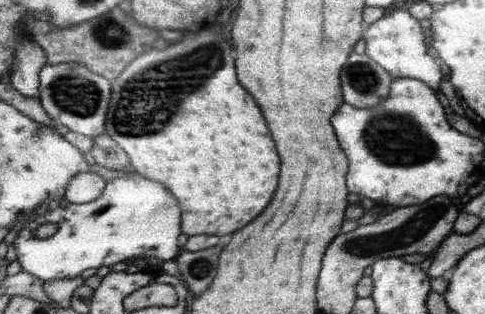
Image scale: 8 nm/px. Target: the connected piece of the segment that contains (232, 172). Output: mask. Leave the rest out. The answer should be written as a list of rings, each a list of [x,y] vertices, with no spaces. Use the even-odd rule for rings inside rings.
[[[216,28],[202,30],[202,34],[184,33],[186,36],[180,38],[178,44],[166,48],[166,50],[152,50],[140,58],[136,58],[130,66],[124,71],[120,78],[116,79],[114,84],[114,104],[110,110],[110,118],[108,118],[107,133],[117,140],[122,148],[126,149],[132,160],[135,170],[142,176],[150,176],[152,180],[162,180],[164,184],[168,184],[168,188],[182,200],[182,210],[184,210],[184,234],[198,236],[198,234],[232,234],[240,228],[244,228],[246,224],[250,224],[254,218],[258,218],[274,200],[278,184],[280,184],[280,174],[282,174],[282,160],[280,160],[280,152],[276,148],[272,130],[266,122],[266,116],[262,112],[262,108],[258,106],[258,102],[254,100],[254,96],[240,84],[238,80],[238,70],[236,70],[236,56],[238,51],[235,45],[226,42],[220,34],[214,32]]]

